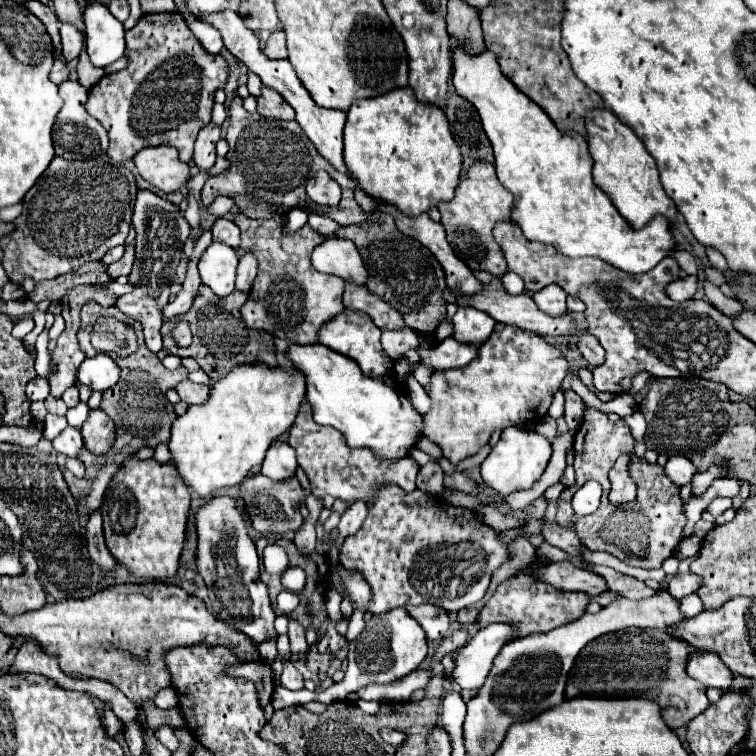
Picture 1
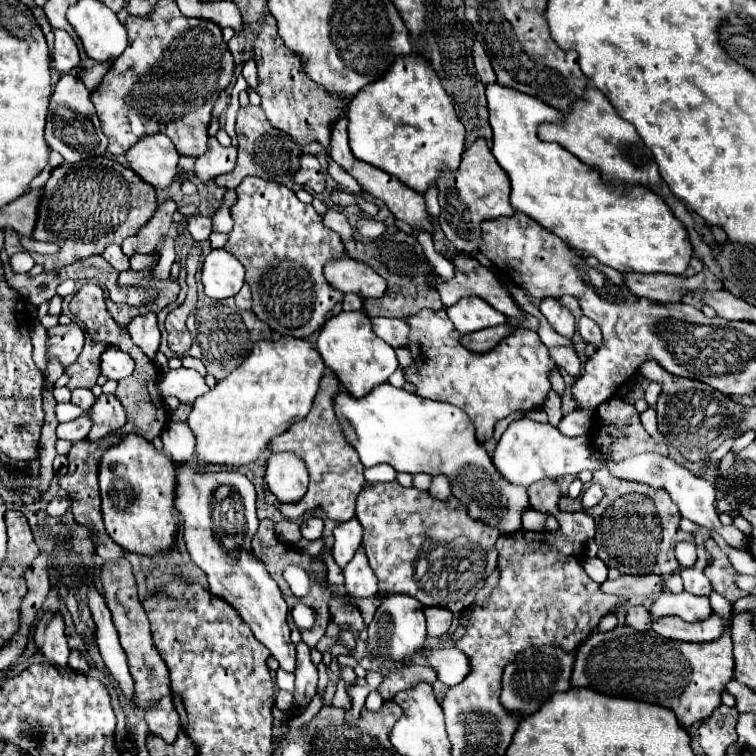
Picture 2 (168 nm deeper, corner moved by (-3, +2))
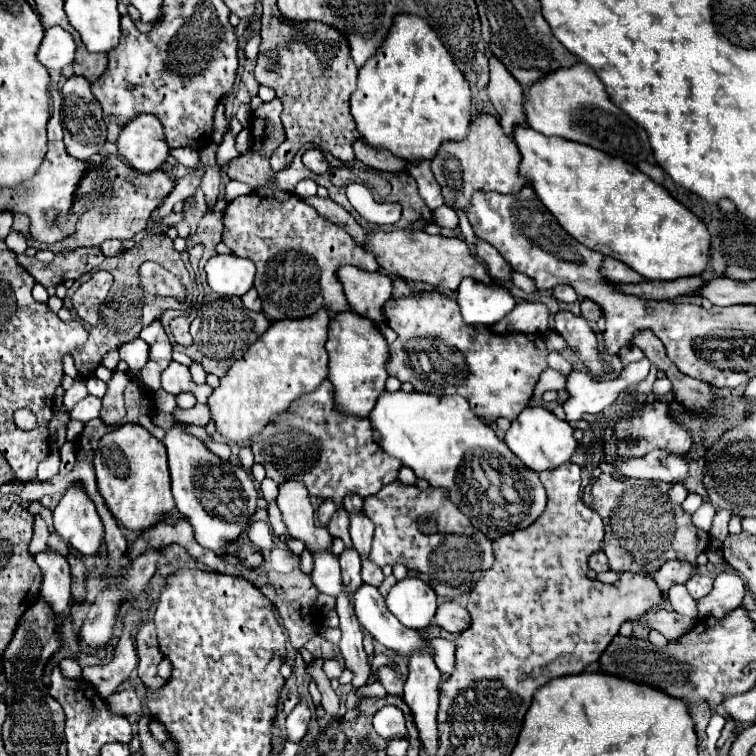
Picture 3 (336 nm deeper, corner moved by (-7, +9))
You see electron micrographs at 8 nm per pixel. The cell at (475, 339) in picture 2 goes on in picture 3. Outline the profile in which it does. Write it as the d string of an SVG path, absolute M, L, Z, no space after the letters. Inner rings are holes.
M522 301L518 303L512 313L508 313L500 323L492 327L496 333L546 333L548 331L548 317L550 311L540 301Z

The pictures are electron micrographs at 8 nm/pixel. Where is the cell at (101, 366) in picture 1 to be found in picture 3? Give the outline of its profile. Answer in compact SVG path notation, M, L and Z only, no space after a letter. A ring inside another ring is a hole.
M132 339L120 347L120 357L130 365L130 369L140 371L148 363L148 345L144 339Z

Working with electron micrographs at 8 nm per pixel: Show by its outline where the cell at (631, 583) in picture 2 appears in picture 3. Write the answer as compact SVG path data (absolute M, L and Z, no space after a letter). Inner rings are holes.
M672 559L672 561L666 561L666 563L654 573L654 579L658 581L658 587L666 593L672 585L676 585L676 583L686 583L694 573L696 573L696 563Z

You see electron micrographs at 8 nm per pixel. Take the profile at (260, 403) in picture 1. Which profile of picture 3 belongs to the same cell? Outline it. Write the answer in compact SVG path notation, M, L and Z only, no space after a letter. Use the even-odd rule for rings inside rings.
M316 311L316 315L308 315L308 319L274 321L268 331L248 347L244 357L228 369L208 399L216 429L228 441L246 443L266 427L272 415L284 413L296 397L314 391L326 379L328 355L324 345L328 339L328 323L328 311Z

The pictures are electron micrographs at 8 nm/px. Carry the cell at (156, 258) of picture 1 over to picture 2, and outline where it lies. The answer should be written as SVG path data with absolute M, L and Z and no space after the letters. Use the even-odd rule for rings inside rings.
M148 312L144 316L134 316L128 324L128 332L134 344L140 346L150 360L154 360L154 354L158 352L160 346L160 330L158 330L156 314Z

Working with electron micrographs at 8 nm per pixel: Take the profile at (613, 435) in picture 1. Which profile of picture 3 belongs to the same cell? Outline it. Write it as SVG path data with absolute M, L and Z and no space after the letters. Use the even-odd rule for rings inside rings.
M602 473L592 485L592 509L604 521L602 551L608 557L610 569L632 573L654 573L668 559L696 561L698 553L706 551L710 535L692 523L692 515L682 509L688 491L680 483L648 483L638 479L616 481Z

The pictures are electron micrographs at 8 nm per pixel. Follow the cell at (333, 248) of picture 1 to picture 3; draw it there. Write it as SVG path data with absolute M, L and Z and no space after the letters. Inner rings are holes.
M344 265L338 269L338 279L344 285L348 303L358 315L380 323L384 321L384 305L392 297L392 279L384 273L366 273L364 269Z

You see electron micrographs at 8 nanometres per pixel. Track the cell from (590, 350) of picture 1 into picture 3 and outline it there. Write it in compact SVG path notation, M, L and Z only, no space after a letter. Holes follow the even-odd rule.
M584 299L582 305L580 305L580 309L582 309L582 317L586 321L590 321L590 323L596 323L600 319L600 315L602 315L600 307L594 301L590 301L590 299Z

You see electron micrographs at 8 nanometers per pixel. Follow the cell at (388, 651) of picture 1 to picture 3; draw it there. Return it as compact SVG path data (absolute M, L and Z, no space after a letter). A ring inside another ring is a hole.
M402 579L386 595L386 607L406 627L422 631L436 613L436 593L422 579Z

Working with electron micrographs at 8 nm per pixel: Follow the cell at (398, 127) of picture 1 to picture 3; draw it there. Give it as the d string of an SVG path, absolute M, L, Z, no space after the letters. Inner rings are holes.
M400 13L396 15L392 31L388 31L388 39L384 39L384 47L380 47L380 55L372 55L372 59L358 71L358 87L350 97L350 111L356 119L362 139L370 147L388 149L396 157L408 161L422 161L432 159L444 141L464 139L472 121L470 101L472 97L468 81L456 67L436 31L432 31L432 27L418 15Z

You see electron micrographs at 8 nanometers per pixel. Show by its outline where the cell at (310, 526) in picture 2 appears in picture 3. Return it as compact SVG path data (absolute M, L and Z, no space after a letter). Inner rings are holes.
M326 499L326 501L322 501L322 505L318 507L316 515L318 515L318 519L320 519L320 523L322 523L322 525L328 525L330 517L334 515L334 511L336 511L336 505L334 505L330 499Z

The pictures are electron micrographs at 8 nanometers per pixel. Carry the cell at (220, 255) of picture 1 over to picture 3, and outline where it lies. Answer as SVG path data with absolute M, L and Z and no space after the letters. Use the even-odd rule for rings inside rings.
M232 253L216 255L206 263L206 275L210 287L218 295L242 297L254 285L256 267L250 259L242 259Z

